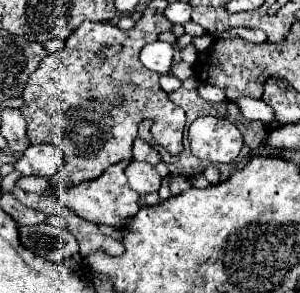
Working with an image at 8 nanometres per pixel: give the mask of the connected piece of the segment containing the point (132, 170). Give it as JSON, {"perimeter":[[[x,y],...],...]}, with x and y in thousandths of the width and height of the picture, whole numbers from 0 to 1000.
{"perimeter":[[[437,549],[437,563],[423,570],[423,611],[430,611],[437,645],[450,645],[463,666],[530,652],[537,638],[537,597],[497,556]]]}

